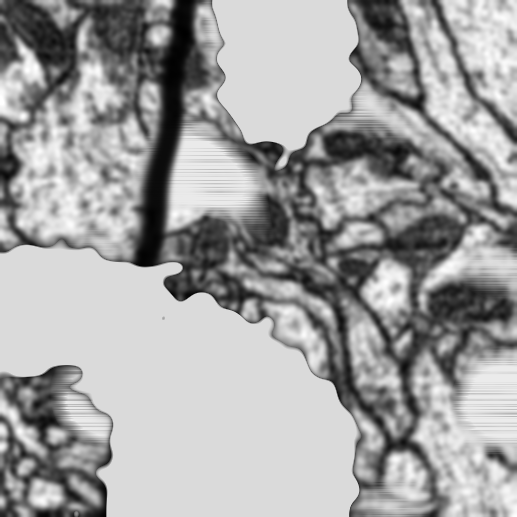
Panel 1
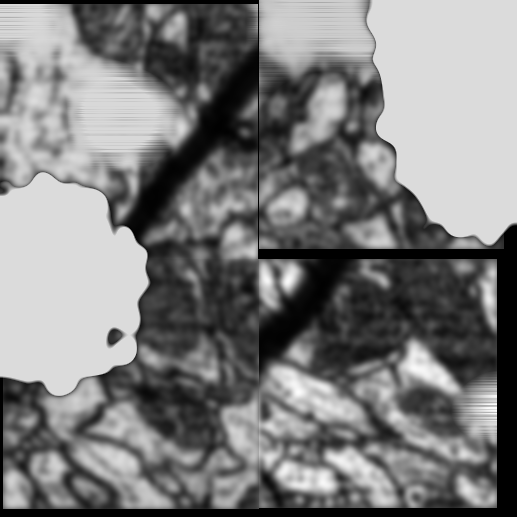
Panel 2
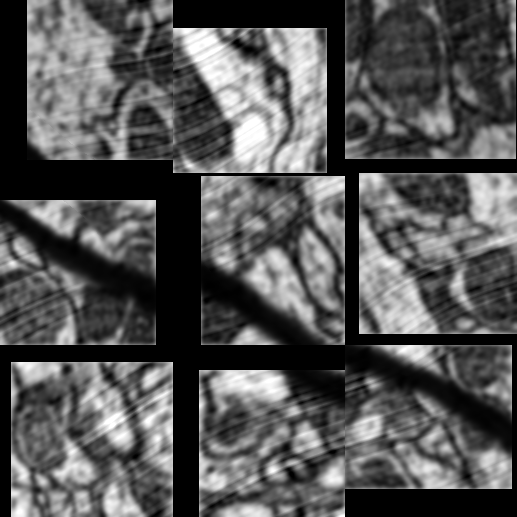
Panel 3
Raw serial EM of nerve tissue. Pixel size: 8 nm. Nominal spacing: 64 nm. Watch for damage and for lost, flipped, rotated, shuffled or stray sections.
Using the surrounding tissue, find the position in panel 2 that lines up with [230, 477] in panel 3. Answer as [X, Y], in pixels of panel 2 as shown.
[443, 445]

